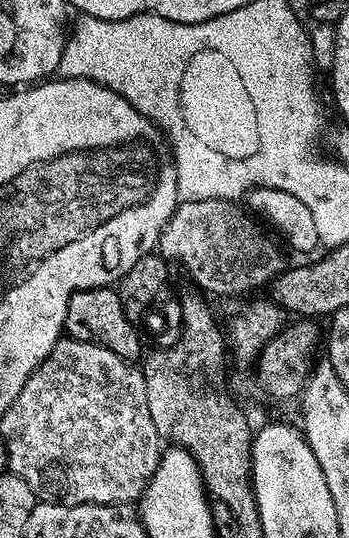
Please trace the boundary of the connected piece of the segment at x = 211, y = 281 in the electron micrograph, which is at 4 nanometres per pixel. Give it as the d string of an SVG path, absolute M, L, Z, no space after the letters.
M219 199L179 202L159 237L158 252L161 251L170 262L181 263L188 275L203 290L213 295L239 295L263 284L266 286L287 267L287 262L277 248L267 251L267 243L252 221L254 218L242 206L239 208L236 205L232 200Z

